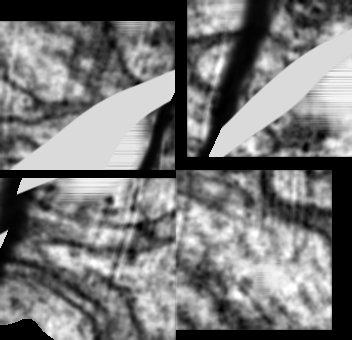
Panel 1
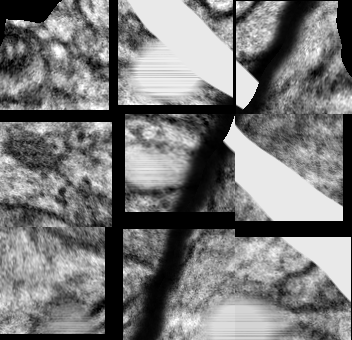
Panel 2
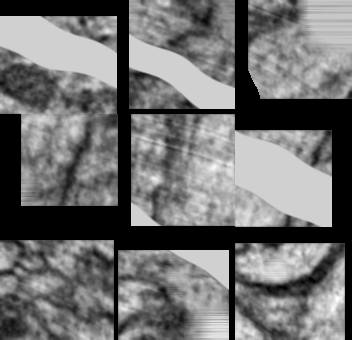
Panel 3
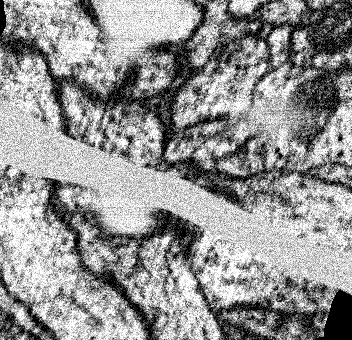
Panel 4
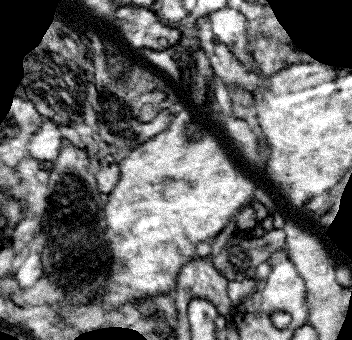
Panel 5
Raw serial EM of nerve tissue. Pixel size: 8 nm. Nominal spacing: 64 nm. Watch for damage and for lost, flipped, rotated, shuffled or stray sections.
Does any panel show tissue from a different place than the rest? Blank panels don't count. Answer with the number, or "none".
5

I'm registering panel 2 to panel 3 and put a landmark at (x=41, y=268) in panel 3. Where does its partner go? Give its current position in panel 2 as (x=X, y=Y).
(x=73, y=14)

